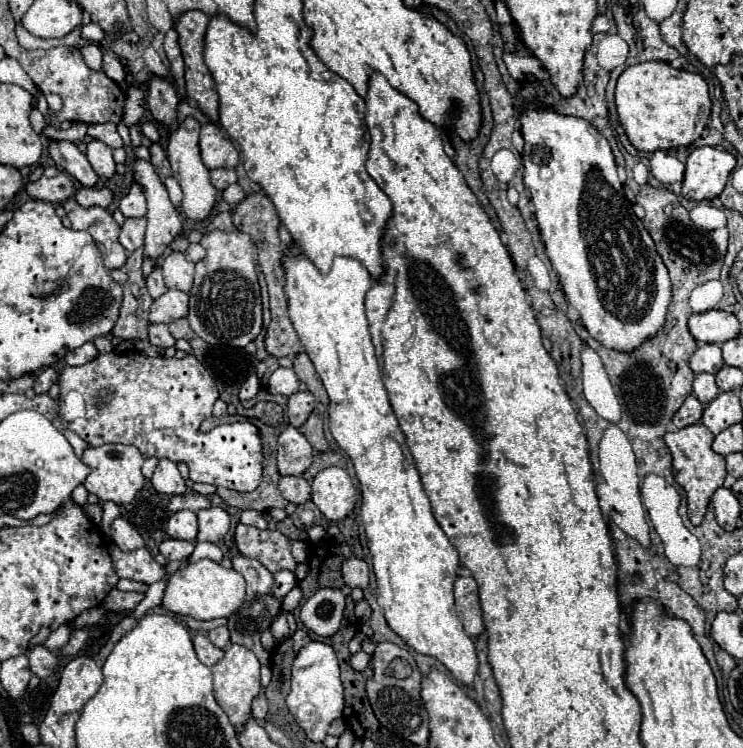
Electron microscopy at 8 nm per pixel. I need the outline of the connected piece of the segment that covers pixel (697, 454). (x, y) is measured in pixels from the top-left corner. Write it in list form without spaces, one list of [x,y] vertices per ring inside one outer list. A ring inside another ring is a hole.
[[[693,424],[687,428],[681,428],[677,432],[669,432],[665,436],[665,442],[673,454],[673,472],[675,472],[675,480],[683,486],[683,490],[687,492],[687,504],[689,504],[689,518],[691,522],[697,526],[703,520],[705,508],[713,496],[713,492],[717,488],[723,486],[725,480],[725,458],[717,452],[713,452],[711,444],[713,444],[713,432],[703,426],[703,424]]]

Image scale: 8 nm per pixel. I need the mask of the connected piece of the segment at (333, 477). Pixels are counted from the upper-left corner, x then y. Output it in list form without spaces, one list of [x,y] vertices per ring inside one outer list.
[[[343,468],[321,470],[313,478],[311,488],[313,488],[311,500],[331,522],[343,520],[359,500],[359,492]]]

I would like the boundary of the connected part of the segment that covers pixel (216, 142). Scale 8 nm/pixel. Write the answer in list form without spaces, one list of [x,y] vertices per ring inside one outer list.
[[[215,124],[201,126],[199,136],[201,158],[209,170],[215,168],[235,168],[239,162],[239,152],[231,140],[227,140]]]

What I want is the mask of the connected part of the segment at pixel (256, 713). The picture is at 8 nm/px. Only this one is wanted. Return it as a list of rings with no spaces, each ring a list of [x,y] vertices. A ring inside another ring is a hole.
[[[261,694],[261,696],[257,696],[257,698],[253,700],[253,718],[255,718],[255,720],[263,720],[265,714],[267,714],[267,700],[265,700],[265,696]]]

